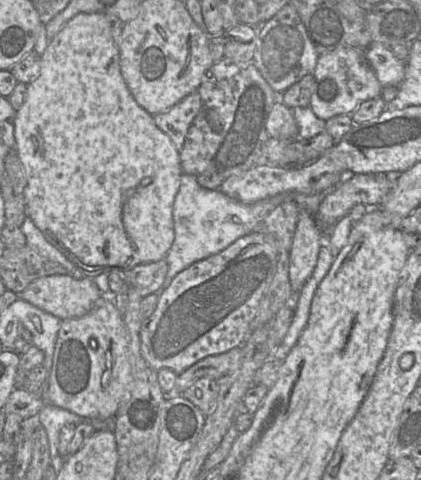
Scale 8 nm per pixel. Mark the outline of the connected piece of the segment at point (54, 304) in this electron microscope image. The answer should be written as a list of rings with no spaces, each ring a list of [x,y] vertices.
[[[55,274],[34,280],[21,294],[17,295],[18,298],[22,298],[44,312],[65,320],[86,315],[103,294],[96,287],[92,278],[74,279],[68,274]]]

